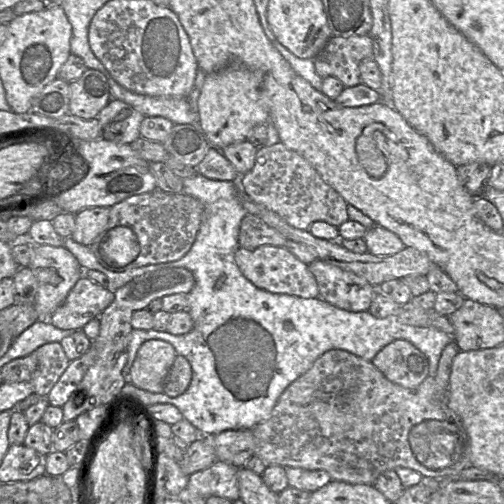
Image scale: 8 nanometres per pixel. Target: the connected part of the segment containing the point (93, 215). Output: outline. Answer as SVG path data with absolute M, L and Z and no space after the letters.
M85 208L75 214L75 229L71 238L81 245L91 246L108 223L109 208Z

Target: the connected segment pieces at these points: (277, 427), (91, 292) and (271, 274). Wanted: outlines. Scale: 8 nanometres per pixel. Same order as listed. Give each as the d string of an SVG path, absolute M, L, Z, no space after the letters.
M340 349L329 350L316 359L314 364L304 374L284 390L278 398L271 416L266 421L255 425L251 430L255 438L254 455L259 457L266 467L279 465L307 470L325 470L332 480L350 484L373 485L382 472L394 470L396 467L410 468L419 472L425 478L456 478L464 468L471 466L468 435L458 415L448 408L447 403L438 401L438 386L434 376L428 375L416 388L404 388L388 380L372 362Z
M80 278L49 321L62 330L81 330L89 321L99 317L114 297L114 292L100 284Z
M262 245L253 250L239 247L234 259L241 273L260 289L274 294L287 294L305 299L319 296L317 281L308 265L284 246Z

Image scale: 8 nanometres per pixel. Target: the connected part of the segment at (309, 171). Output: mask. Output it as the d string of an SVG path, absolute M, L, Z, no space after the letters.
M281 142L258 148L253 168L240 175L238 182L252 201L277 213L294 228L307 230L316 221L338 228L349 220L345 199L321 178L309 162Z

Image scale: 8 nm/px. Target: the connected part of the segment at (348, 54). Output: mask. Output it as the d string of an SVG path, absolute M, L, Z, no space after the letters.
M370 36L331 37L321 52L313 59L316 73L323 79L335 77L344 87L349 88L361 83L359 65L362 60L373 58L373 45Z

